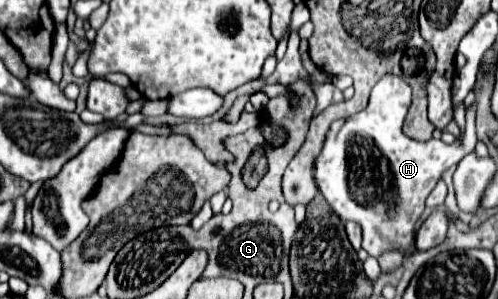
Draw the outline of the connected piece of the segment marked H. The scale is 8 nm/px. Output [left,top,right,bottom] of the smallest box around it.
[315,74,477,258]

